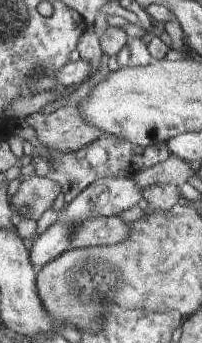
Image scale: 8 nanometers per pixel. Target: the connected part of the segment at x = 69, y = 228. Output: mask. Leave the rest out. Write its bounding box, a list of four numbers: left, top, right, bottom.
[29,177,143,273]

